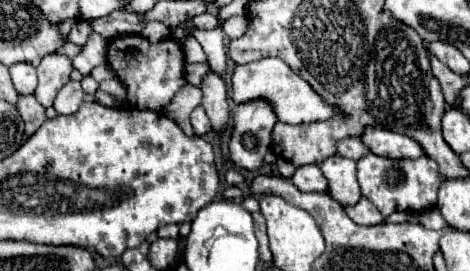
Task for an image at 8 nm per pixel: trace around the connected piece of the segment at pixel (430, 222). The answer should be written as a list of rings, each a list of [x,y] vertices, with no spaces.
[[[434,207],[434,209],[428,209],[428,211],[422,211],[422,213],[420,213],[420,223],[422,223],[426,229],[436,229],[436,231],[438,231],[438,229],[444,229],[444,227],[448,225],[436,207]]]

